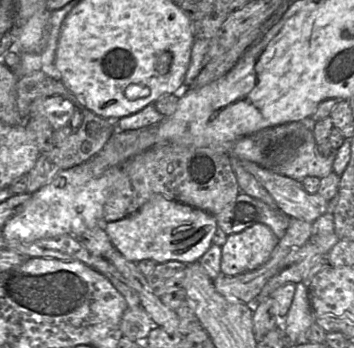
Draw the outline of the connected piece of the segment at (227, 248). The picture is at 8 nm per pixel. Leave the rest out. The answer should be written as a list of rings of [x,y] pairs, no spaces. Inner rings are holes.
[[[262,223],[229,235],[221,247],[221,274],[236,276],[257,269],[269,260],[278,240],[271,229]]]

